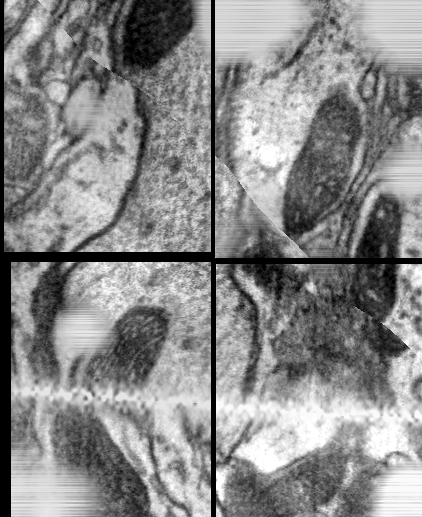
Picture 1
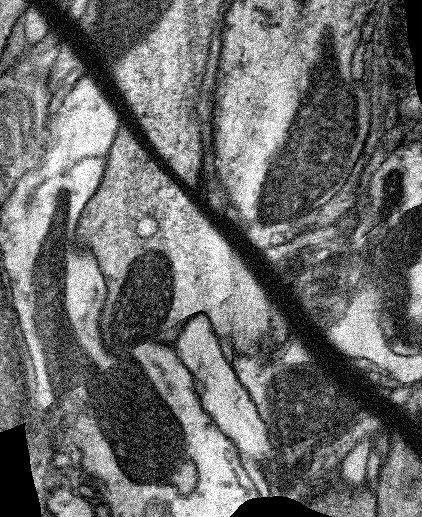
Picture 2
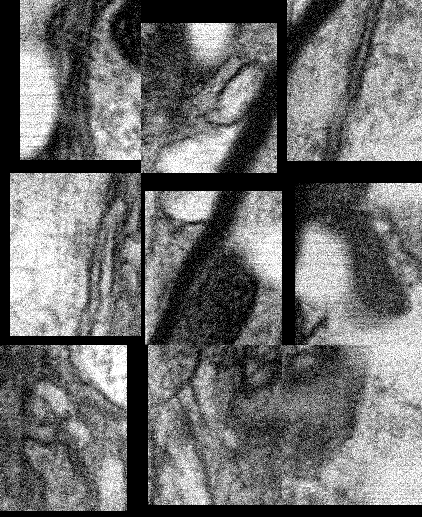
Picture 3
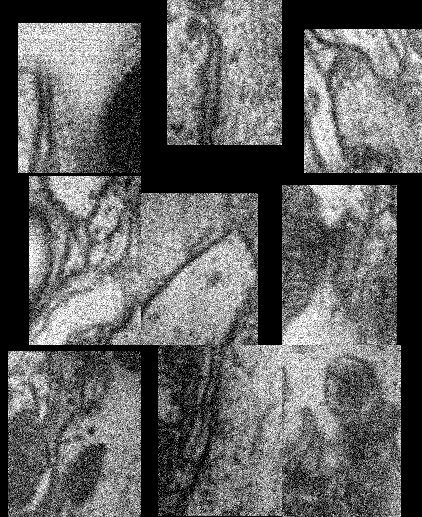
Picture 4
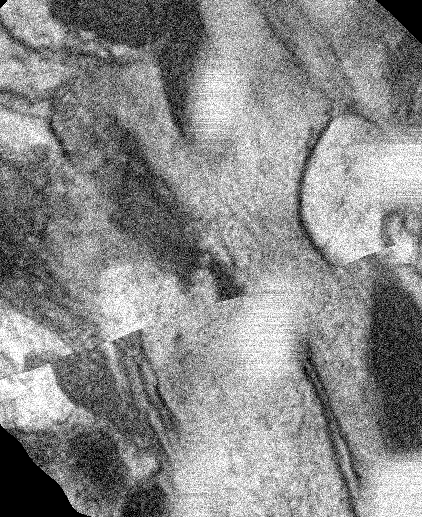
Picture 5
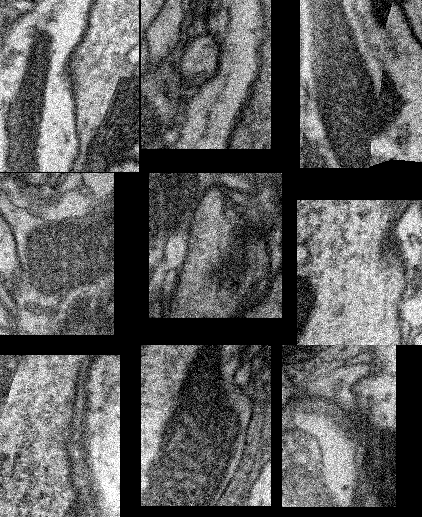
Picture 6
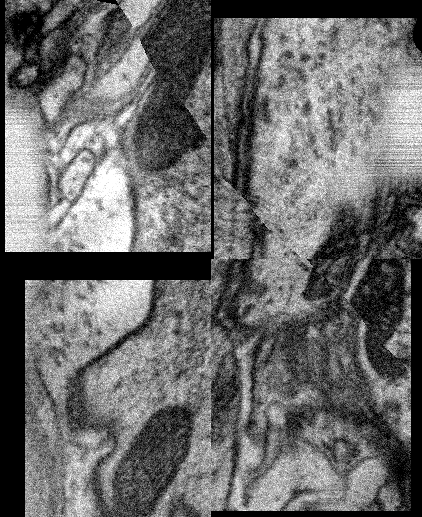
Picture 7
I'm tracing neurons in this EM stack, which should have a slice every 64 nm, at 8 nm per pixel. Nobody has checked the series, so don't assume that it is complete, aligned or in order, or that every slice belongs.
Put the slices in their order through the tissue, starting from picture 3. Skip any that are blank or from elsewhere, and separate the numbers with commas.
3, 5, 4, 7, 1, 2, 6

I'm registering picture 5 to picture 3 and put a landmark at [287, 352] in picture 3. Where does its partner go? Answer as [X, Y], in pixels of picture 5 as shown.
[212, 224]

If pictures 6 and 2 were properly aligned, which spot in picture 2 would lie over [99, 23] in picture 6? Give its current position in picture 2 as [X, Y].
[110, 168]

